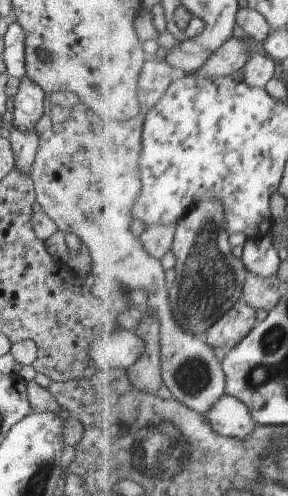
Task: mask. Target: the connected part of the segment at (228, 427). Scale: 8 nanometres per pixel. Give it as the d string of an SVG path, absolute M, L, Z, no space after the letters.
M227 393L204 416L210 428L216 429L223 437L241 437L244 440L257 427L248 405Z

